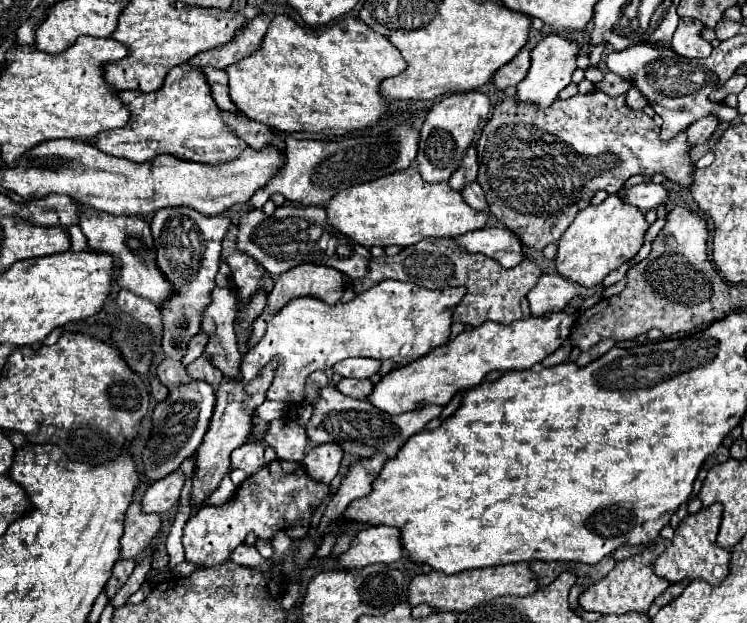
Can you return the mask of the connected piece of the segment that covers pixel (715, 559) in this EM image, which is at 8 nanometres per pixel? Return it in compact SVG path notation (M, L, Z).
M717 502L709 508L701 508L697 514L689 514L675 530L675 538L671 546L657 558L655 574L665 578L669 584L677 584L681 580L687 580L687 582L703 580L711 586L721 584L729 574L729 560L731 560L731 552L715 544L719 524L721 524L721 512L723 512L723 506Z

